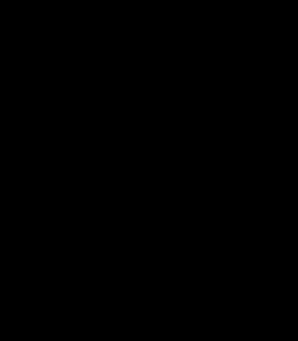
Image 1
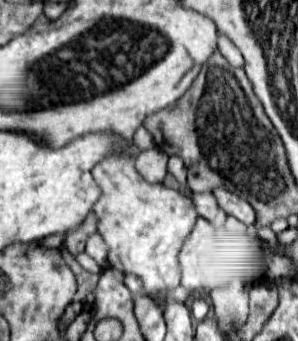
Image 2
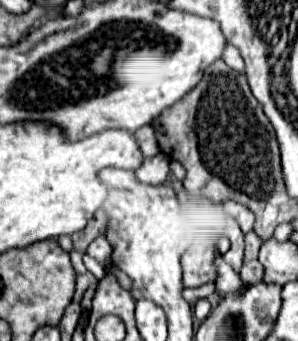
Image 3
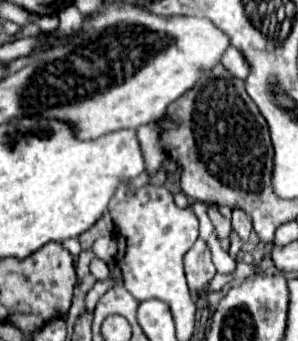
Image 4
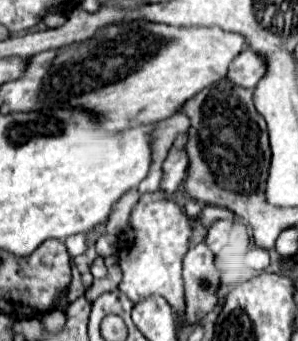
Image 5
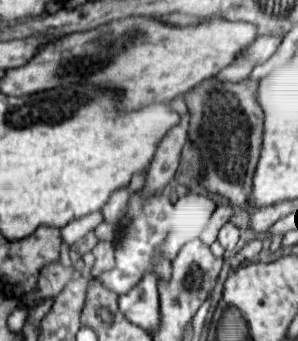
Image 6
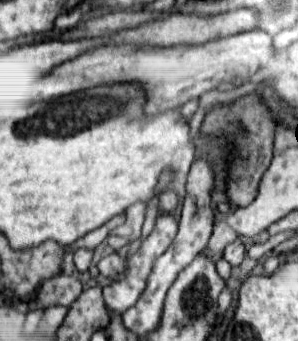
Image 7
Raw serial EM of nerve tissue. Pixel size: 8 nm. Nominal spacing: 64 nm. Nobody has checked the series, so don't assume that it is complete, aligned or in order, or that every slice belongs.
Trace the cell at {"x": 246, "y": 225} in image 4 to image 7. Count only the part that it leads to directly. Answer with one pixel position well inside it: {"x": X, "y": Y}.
{"x": 235, "y": 254}

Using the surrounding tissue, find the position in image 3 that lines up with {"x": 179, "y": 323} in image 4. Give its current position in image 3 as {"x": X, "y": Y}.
{"x": 175, "y": 324}

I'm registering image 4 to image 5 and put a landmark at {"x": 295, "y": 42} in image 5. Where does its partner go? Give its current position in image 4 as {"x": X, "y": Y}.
{"x": 289, "y": 37}

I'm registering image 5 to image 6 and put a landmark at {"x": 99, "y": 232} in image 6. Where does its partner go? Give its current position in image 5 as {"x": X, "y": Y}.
{"x": 106, "y": 244}

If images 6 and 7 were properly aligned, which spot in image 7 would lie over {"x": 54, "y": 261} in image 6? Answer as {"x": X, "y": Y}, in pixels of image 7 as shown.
{"x": 62, "y": 274}

